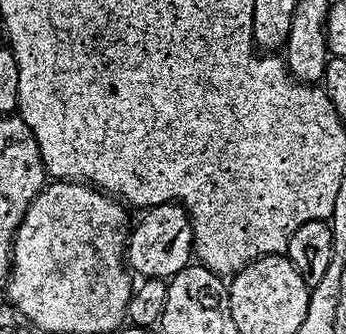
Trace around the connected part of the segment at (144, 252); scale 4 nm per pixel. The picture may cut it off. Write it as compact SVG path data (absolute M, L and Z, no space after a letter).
M160 204L148 209L137 225L132 225L127 236L127 264L141 278L172 278L179 270L189 267L195 256L193 246L193 223L182 204Z

